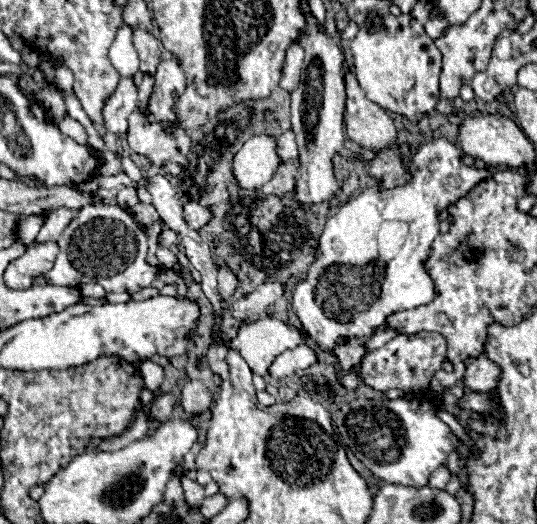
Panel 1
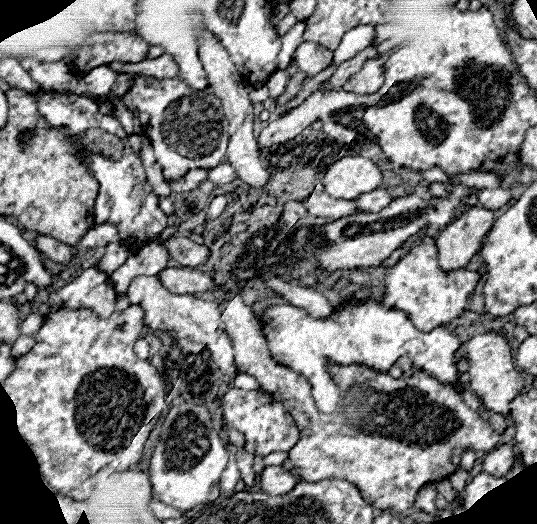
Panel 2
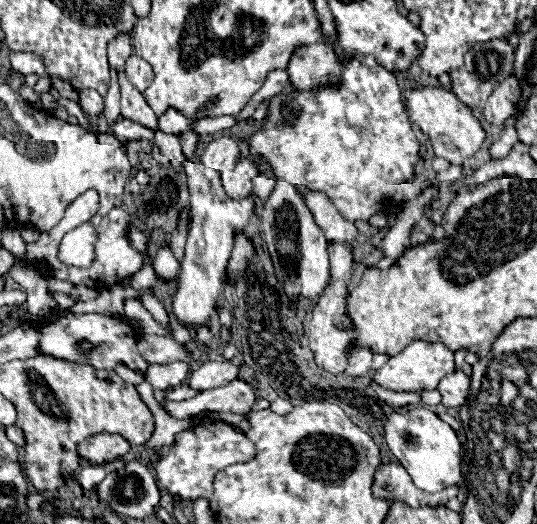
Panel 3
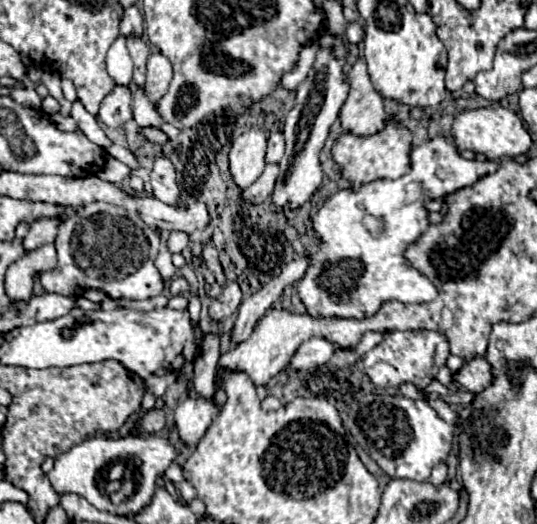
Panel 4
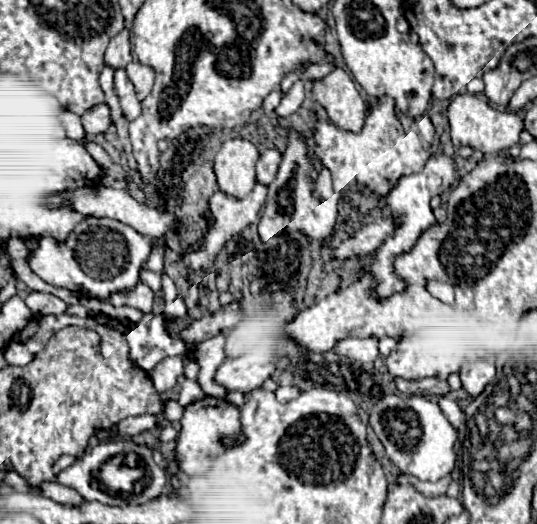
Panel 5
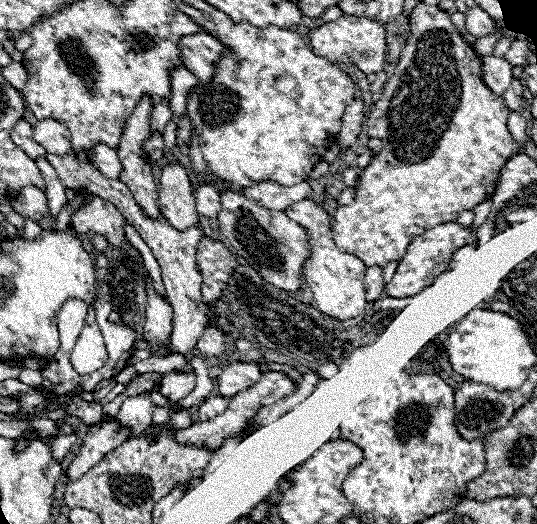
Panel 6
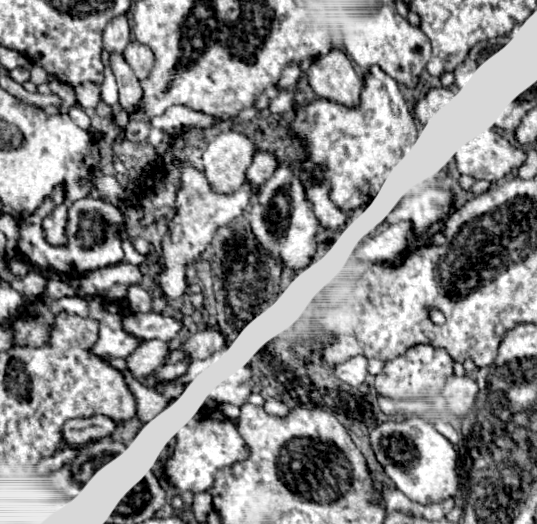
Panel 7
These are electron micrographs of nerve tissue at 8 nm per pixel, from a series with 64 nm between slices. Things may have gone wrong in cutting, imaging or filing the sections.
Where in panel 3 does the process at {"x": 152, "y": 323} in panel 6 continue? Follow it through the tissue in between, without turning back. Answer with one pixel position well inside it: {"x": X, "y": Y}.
{"x": 166, "y": 265}

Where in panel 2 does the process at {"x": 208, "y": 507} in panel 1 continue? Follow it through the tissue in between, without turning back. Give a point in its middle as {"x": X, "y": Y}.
{"x": 0, "y": 321}

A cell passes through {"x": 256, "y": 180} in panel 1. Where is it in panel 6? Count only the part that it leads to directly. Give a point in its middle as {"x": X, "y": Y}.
{"x": 177, "y": 200}

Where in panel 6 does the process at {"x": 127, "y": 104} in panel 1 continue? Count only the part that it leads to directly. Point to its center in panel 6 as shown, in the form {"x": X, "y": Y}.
{"x": 31, "y": 202}

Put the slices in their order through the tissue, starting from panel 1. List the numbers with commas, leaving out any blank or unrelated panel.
1, 4, 2, 5, 7, 3, 6

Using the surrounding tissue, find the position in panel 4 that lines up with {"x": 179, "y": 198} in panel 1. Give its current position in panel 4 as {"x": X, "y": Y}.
{"x": 190, "y": 194}

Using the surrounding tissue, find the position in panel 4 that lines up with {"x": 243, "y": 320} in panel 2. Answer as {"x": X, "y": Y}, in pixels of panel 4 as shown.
{"x": 308, "y": 316}

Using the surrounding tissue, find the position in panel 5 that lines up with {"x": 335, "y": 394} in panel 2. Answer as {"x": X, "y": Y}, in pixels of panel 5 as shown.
{"x": 441, "y": 278}

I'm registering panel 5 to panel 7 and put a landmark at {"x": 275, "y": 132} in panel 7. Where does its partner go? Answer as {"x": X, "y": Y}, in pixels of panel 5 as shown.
{"x": 273, "y": 140}

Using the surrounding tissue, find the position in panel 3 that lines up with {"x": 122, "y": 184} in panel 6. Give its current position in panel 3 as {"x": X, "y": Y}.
{"x": 171, "y": 136}

